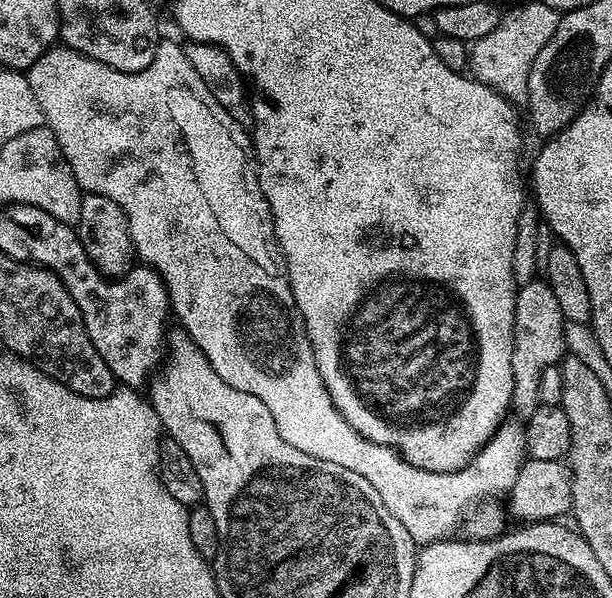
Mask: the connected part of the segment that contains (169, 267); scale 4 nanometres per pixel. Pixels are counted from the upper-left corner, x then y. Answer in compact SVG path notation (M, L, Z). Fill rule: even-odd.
M160 41L157 52L153 56L153 64L149 64L149 68L141 72L130 74L121 72L101 60L93 60L89 56L78 54L77 51L70 50L68 46L56 44L45 51L25 73L29 80L29 88L33 88L33 96L37 96L43 121L54 132L61 152L72 166L80 189L88 194L104 194L109 196L109 200L117 200L117 204L121 204L127 217L127 230L135 245L135 253L146 265L163 277L163 283L167 286L167 295L171 298L174 317L179 317L178 325L187 331L187 335L195 341L197 348L205 352L209 364L213 364L217 376L221 376L225 384L233 388L241 388L241 392L249 392L257 396L257 400L261 400L261 404L269 408L269 416L273 416L273 424L277 432L281 432L281 440L285 440L285 444L293 444L293 448L305 452L305 456L317 456L317 460L329 460L329 464L341 464L341 468L349 468L357 472L357 476L365 476L365 480L369 480L369 484L377 488L377 496L381 496L385 508L389 508L389 512L393 512L393 516L401 520L405 532L409 532L409 536L416 540L441 542L450 539L454 535L451 533L458 526L460 529L465 515L472 507L492 496L499 496L495 494L503 496L510 491L513 480L517 480L517 472L522 468L527 452L525 429L518 421L515 421L516 423L511 422L512 420L504 421L482 450L460 470L437 472L422 470L409 464L403 459L402 454L392 450L390 446L377 446L365 440L337 412L329 392L323 386L321 372L315 363L315 353L307 338L299 309L295 306L291 295L291 281L287 279L287 266L283 262L283 252L279 249L278 240L275 239L271 209L261 192L252 135L240 122L233 120L229 111L221 108L221 104L217 104L217 96L213 96L213 92L205 88L205 80L201 80L201 76L197 76L197 71L193 69L193 64L189 64L189 56L182 45L179 47L175 42Z

